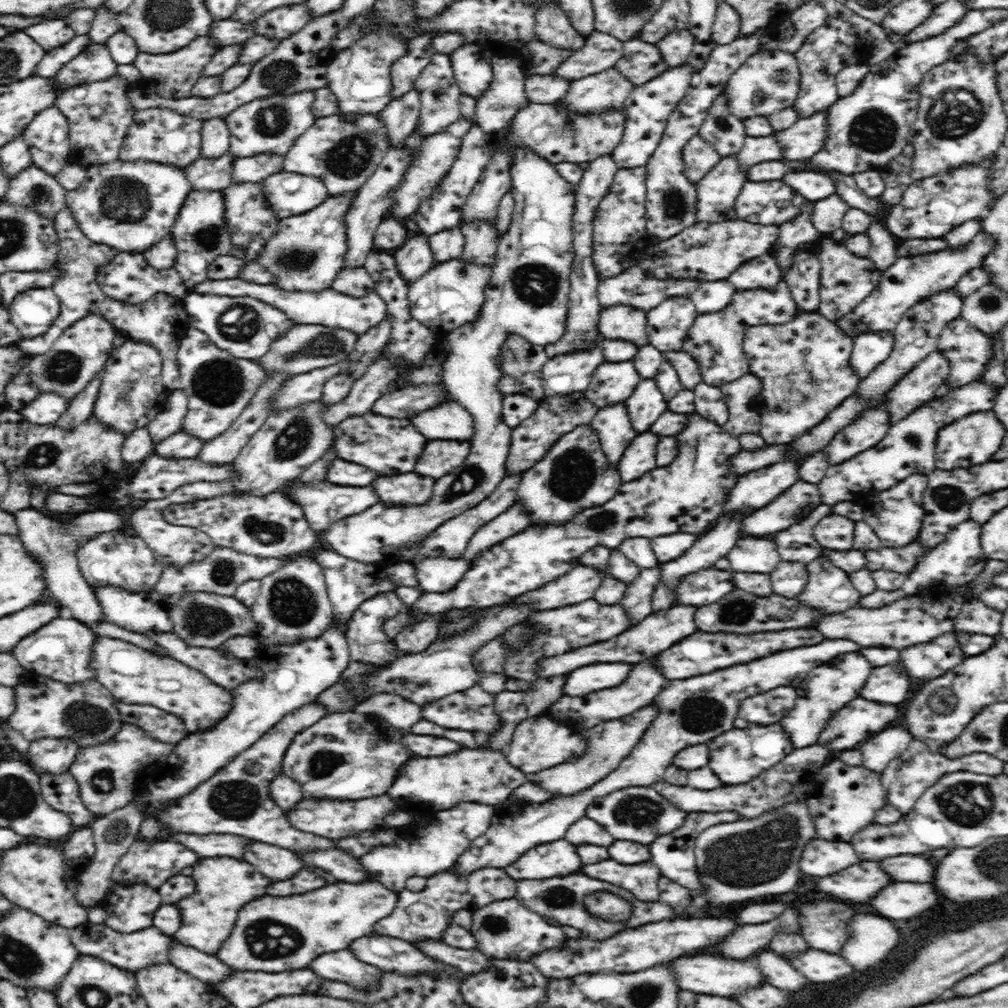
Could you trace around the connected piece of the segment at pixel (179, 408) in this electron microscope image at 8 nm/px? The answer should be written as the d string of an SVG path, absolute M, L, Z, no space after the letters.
M182 388L169 391L164 408L146 427L152 440L159 442L182 430L188 412L188 401Z

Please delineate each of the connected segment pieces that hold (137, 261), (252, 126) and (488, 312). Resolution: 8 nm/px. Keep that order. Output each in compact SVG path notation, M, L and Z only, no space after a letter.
M116 252L114 258L106 263L106 266L100 266L96 272L98 285L105 296L113 300L128 302L133 306L144 304L146 300L152 300L156 294L168 294L181 301L188 297L192 290L188 289L175 267L166 270L156 270L152 268L140 252Z
M305 90L305 92L289 94L288 96L272 94L272 96L264 96L240 105L236 110L224 117L230 131L229 152L236 159L260 154L286 154L287 150L295 143L295 140L315 123L314 100L315 92Z
M528 147L521 148L519 151L515 152L515 157L513 158L511 164L511 189L509 190L512 193L512 196L515 200L515 209L512 213L512 220L510 221L510 226L506 229L506 232L503 232L499 235L499 241L497 246L497 253L495 256L494 264L492 265L492 276L490 276L490 282L488 282L488 287L486 288L486 300L484 300L484 306L482 306L482 312L478 314L478 320L472 322L472 324L466 324L466 326L460 326L457 329L451 330L449 333L446 333L446 342L443 343L440 349L443 352L443 357L441 357L441 375L443 378L443 384L445 388L449 390L451 395L451 400L459 402L473 417L474 436L470 438L470 454L466 458L466 464L458 466L452 474L454 478L450 478L450 474L442 476L436 480L436 486L434 486L434 494L430 498L428 504L422 504L422 506L396 506L396 504L386 504L386 502L378 502L374 504L372 508L364 510L362 514L356 514L356 516L350 516L350 518L344 518L332 526L328 526L328 530L324 530L324 542L332 548L334 552L341 554L342 556L348 556L351 560L356 560L357 562L362 562L365 564L376 563L379 561L384 561L390 563L395 560L395 553L398 551L398 548L404 548L404 546L410 546L414 542L420 542L424 540L434 528L438 528L444 520L450 520L462 512L466 512L468 508L472 508L477 504L480 504L487 496L492 494L492 491L500 484L501 480L505 476L505 468L508 455L511 450L511 430L505 422L503 416L503 396L504 394L499 391L498 382L502 379L503 372L501 371L501 361L499 356L502 352L502 346L507 342L508 338L512 334L520 335L522 339L528 340L530 344L536 344L537 347L546 347L558 342L561 336L565 333L566 328L566 319L568 318L568 296L570 294L570 274L572 274L572 264L574 258L574 247L573 247L573 232L572 232L572 214L574 214L575 206L575 189L572 188L572 185L569 182L566 182L556 170L555 165L548 162L546 159L542 159L534 153L534 151L528 149Z

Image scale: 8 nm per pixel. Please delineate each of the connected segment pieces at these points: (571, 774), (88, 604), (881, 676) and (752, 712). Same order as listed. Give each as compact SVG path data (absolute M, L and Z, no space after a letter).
M646 706L642 710L636 710L630 716L610 720L610 722L602 722L602 724L586 730L586 734L590 738L590 748L582 758L570 760L570 762L564 762L564 764L557 764L554 768L534 772L534 774L527 776L527 780L537 784L540 789L548 790L554 798L572 796L576 792L582 792L584 788L590 788L592 784L598 784L600 780L604 780L606 776L609 776L612 770L618 768L618 764L624 760L624 756L628 756L632 752L632 748L638 744L640 736L652 724L654 716L656 716L656 710L652 706Z
M22 508L16 510L12 516L16 519L18 527L18 535L23 541L24 549L30 556L36 556L40 560L40 565L44 565L43 576L46 578L47 589L50 595L59 601L63 607L70 608L74 619L78 619L83 623L102 622L105 620L102 612L102 605L96 599L94 589L88 584L79 570L76 552L86 541L96 538L102 532L108 532L118 529L120 526L127 526L124 520L128 520L128 516L118 516L118 514L126 514L128 511L107 510L106 512L86 512L80 516L74 516L74 520L70 519L68 524L62 524L62 521L48 517L44 513L36 511L34 508Z
M900 662L874 668L872 676L866 680L860 696L880 704L900 704L908 698L910 676L904 672Z
M780 686L741 700L742 706L739 706L737 716L756 725L778 723L794 708L795 700L794 688Z

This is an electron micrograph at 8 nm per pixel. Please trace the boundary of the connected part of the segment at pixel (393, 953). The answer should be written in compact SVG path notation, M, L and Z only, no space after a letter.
M374 932L369 934L352 940L348 949L358 960L378 967L383 972L400 972L404 976L412 976L414 973L437 972L452 967L422 953L418 947L405 940L380 936Z

